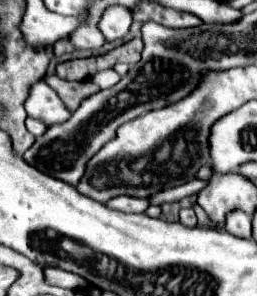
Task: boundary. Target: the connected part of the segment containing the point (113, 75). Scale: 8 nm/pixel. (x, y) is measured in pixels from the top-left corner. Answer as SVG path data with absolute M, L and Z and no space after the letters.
M103 70L103 72L97 72L93 76L93 82L99 86L99 88L109 88L113 84L119 82L119 74L115 70Z

